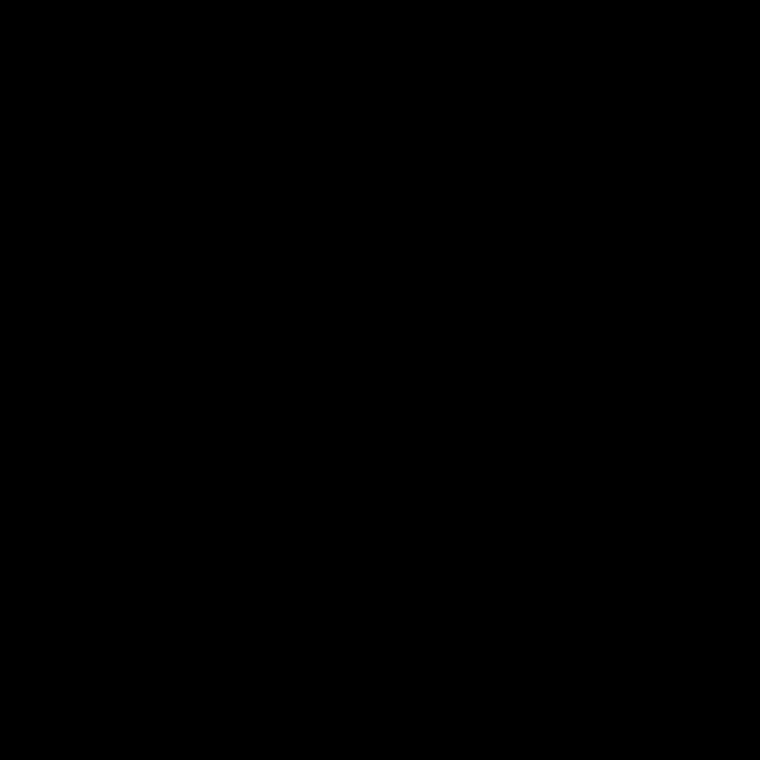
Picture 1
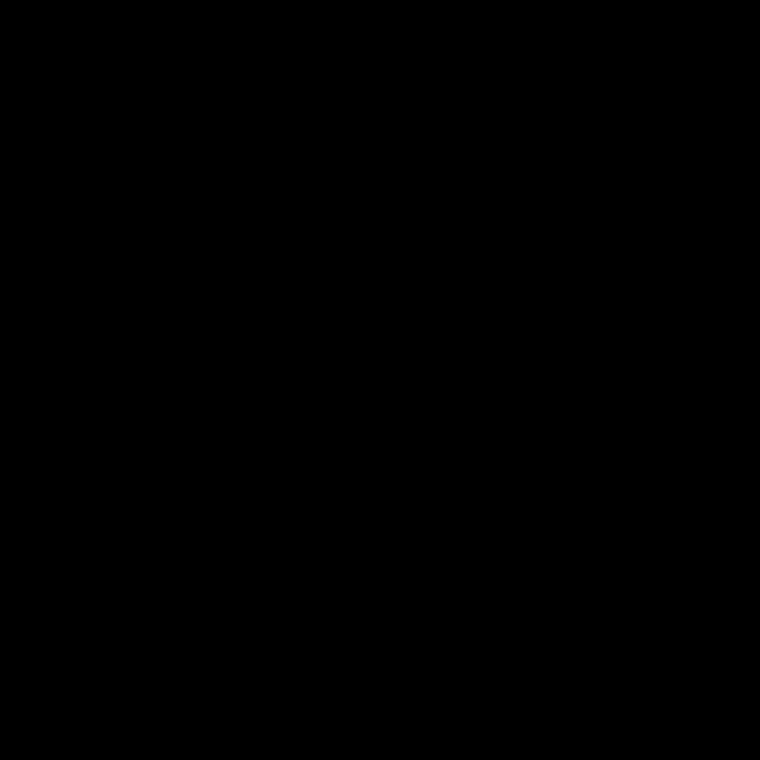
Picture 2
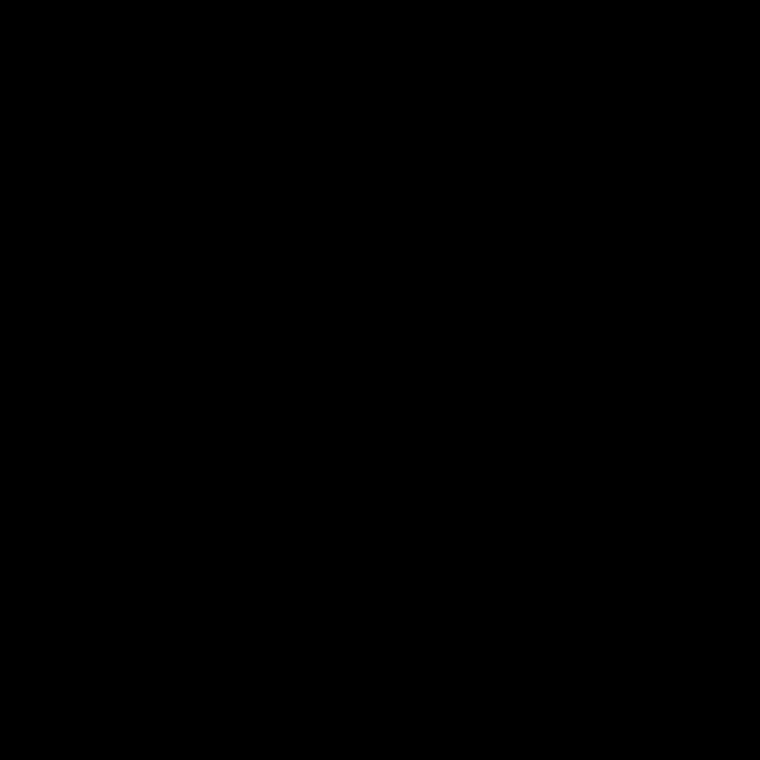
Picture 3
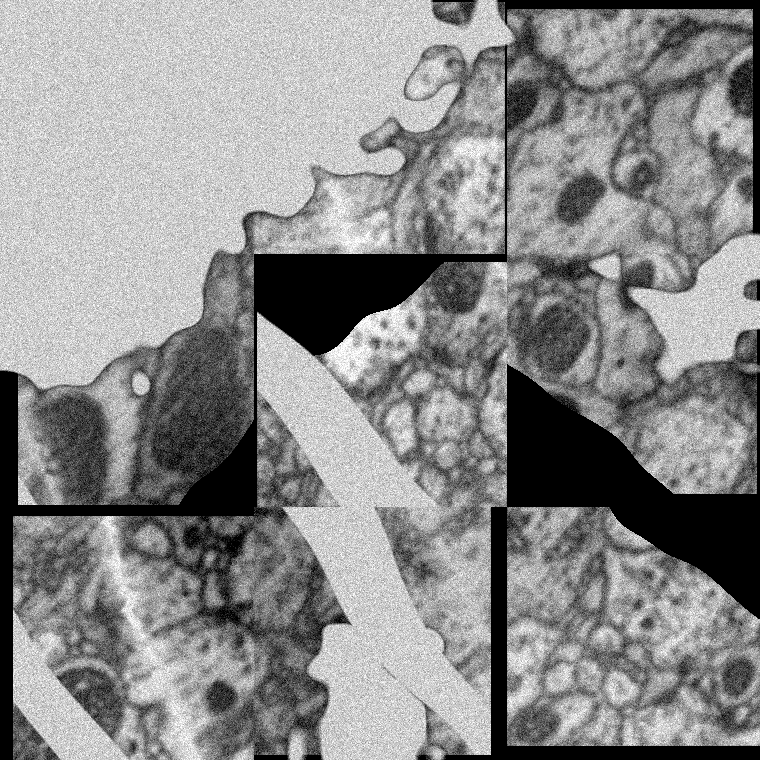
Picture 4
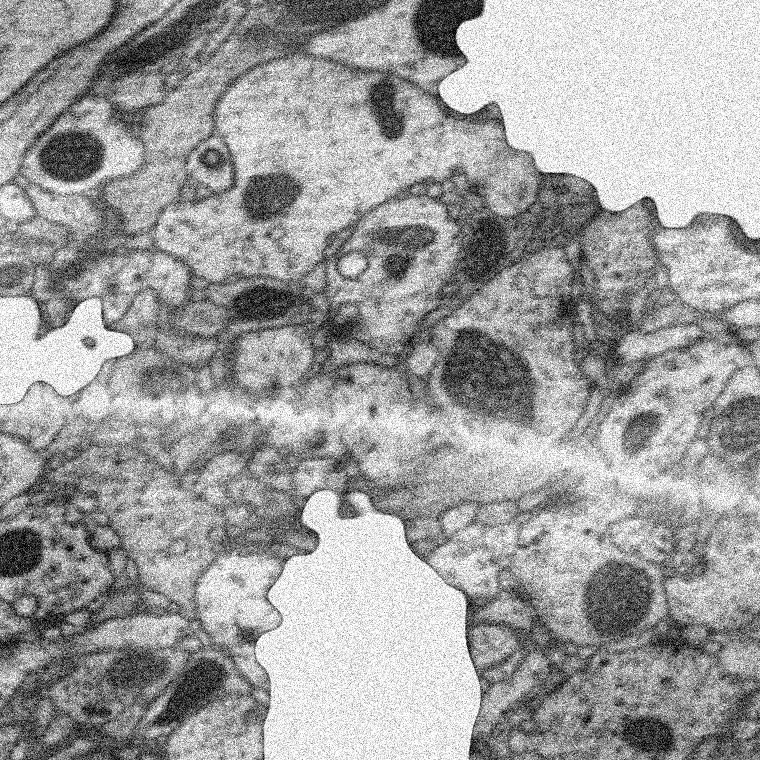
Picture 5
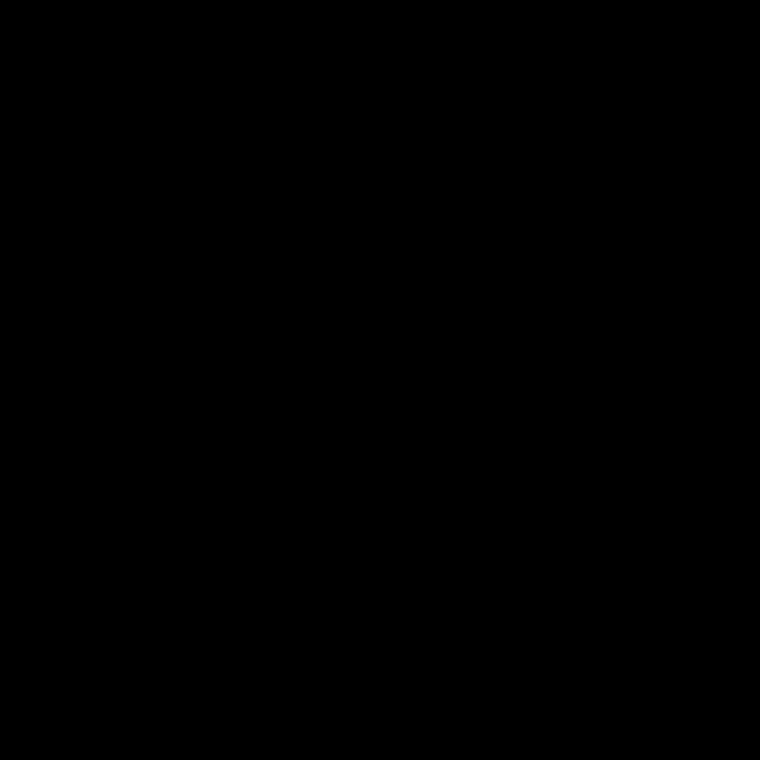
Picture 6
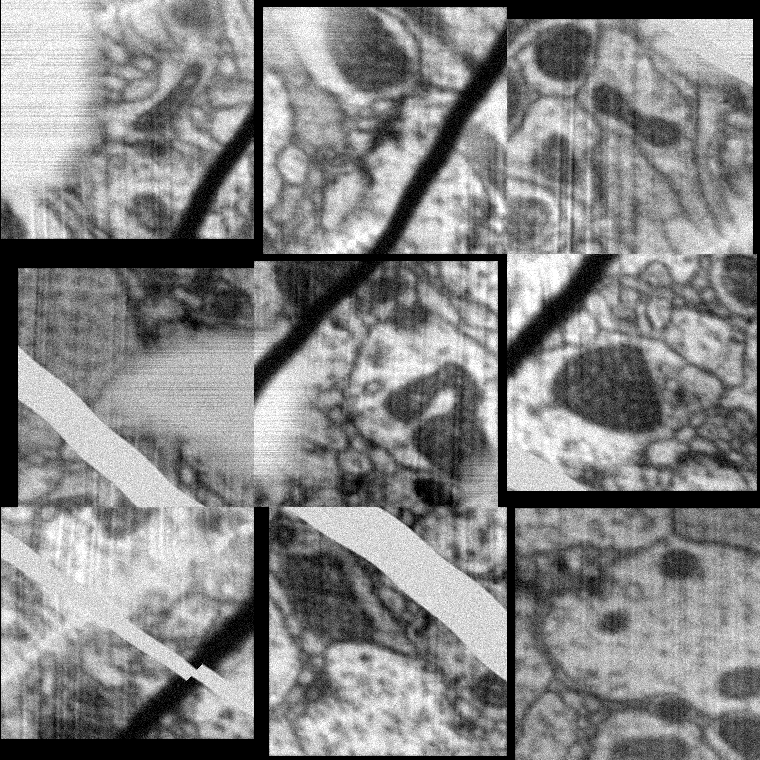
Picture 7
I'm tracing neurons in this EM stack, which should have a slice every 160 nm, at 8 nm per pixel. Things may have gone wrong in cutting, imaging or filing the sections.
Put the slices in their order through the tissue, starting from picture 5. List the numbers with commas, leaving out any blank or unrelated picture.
5, 4, 7

